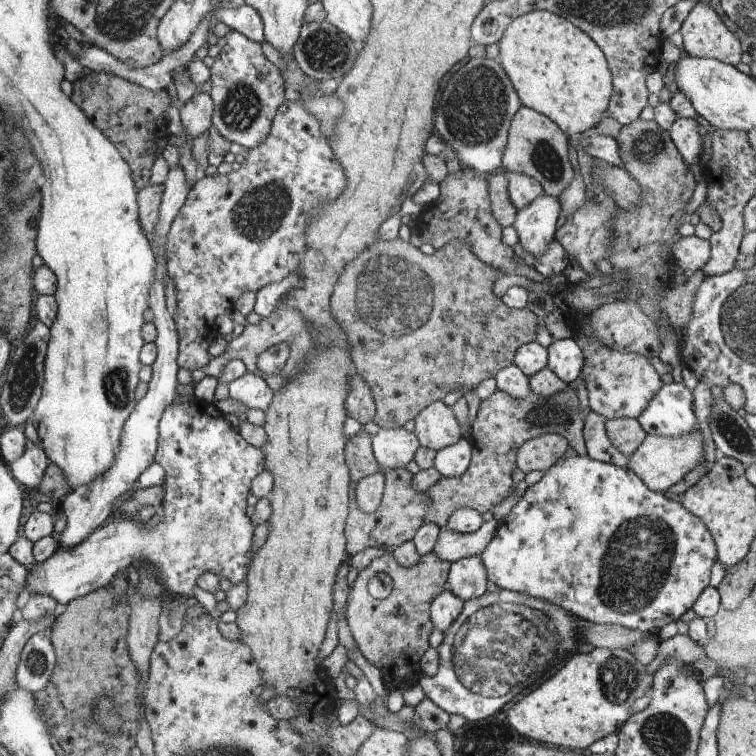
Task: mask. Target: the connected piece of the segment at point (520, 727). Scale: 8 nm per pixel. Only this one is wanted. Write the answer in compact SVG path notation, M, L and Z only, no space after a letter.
M596 648L584 654L577 652L567 657L554 676L550 676L534 688L528 688L532 692L520 698L514 706L510 706L509 702L508 706L504 706L504 710L499 710L494 719L491 718L491 723L506 726L504 723L507 723L508 716L510 726L528 741L560 746L561 749L586 750L593 742L616 732L616 728L628 720L628 710L632 702L652 688L653 680L654 674L648 673L646 664L640 664L638 658L634 658L627 649Z

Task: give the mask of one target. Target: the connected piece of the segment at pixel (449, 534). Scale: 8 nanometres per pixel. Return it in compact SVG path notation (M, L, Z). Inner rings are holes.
M493 518L484 522L482 527L472 533L440 529L440 536L436 540L433 552L450 563L459 561L461 558L481 556L498 532L499 523Z

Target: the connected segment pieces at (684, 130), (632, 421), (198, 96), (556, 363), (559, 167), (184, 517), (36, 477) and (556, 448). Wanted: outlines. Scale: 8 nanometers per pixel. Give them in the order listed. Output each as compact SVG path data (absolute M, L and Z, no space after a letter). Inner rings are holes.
M679 118L670 125L669 133L677 151L681 154L687 166L700 162L702 150L702 136L700 125L694 118Z
M636 418L607 419L606 428L608 438L629 459L647 435Z
M204 92L195 93L187 103L179 107L180 120L186 130L186 136L180 138L184 143L192 143L200 134L213 128L214 100Z
M572 338L555 340L547 350L547 367L551 371L567 383L578 378L582 370L582 350Z
M523 107L515 114L510 128L509 141L503 156L503 166L508 172L525 174L543 185L544 193L558 198L562 190L574 180L574 172L568 158L566 134L548 115L530 107Z
M194 396L178 405L172 402L162 413L155 462L166 471L166 480L162 485L164 516L160 517L159 525L148 528L143 522L116 515L112 523L97 528L86 540L72 547L60 545L48 560L28 568L30 573L27 576L26 591L29 594L46 593L62 608L78 597L108 586L110 577L119 572L134 574L141 564L152 564L156 568L165 594L187 602L193 601L197 579L206 572L228 578L233 585L240 584L247 578L253 560L252 538L255 526L246 514L246 498L251 493L252 480L265 469L264 449L248 444L238 429L227 423L216 403L206 403Z
M29 439L24 454L18 460L9 463L12 474L15 474L15 477L24 483L24 486L28 486L32 490L43 484L49 464L50 459L47 457L46 451Z
M542 434L533 438L519 450L519 467L522 472L546 470L562 458L569 443L559 434Z

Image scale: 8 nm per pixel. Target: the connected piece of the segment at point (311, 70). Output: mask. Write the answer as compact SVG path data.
M324 20L322 22L304 21L299 32L299 40L296 41L292 52L295 63L310 78L317 81L331 79L340 81L352 70L352 66L355 66L360 50L360 46L347 34L344 34L344 31Z

